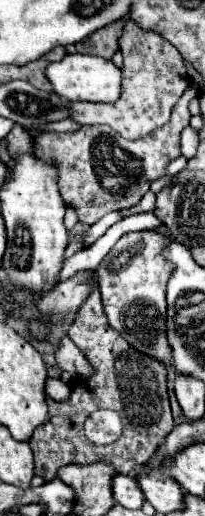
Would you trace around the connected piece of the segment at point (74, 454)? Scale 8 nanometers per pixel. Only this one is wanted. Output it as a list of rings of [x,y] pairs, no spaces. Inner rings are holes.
[[[96,287],[86,303],[80,307],[74,325],[70,325],[68,337],[76,343],[78,349],[84,351],[88,361],[96,367],[96,373],[90,379],[76,381],[72,385],[70,399],[64,403],[52,401],[48,397],[50,421],[44,427],[38,427],[30,439],[30,449],[34,453],[36,465],[34,473],[50,481],[64,465],[106,461],[114,465],[118,473],[130,475],[134,469],[138,469],[138,465],[148,463],[158,445],[162,445],[164,437],[174,427],[166,391],[166,367],[158,359],[146,357],[144,353],[134,349],[118,331],[108,325],[100,301],[100,291]],[[96,409],[112,409],[122,417],[124,431],[122,437],[114,441],[114,459],[100,455],[98,447],[84,435],[84,421]]]

